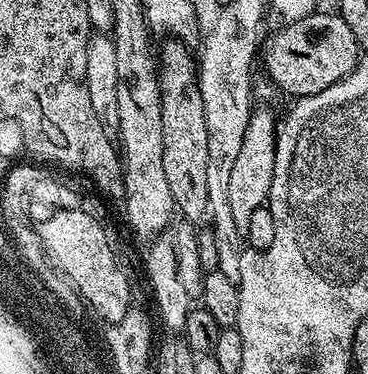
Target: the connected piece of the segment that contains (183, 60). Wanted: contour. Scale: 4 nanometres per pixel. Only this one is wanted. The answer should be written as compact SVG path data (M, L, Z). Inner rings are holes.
M175 39L169 41L161 49L161 61L159 57L159 84L161 90L161 109L163 125L163 164L164 174L170 183L171 199L176 212L184 216L186 222L198 223L208 214L207 199L207 127L203 115L203 95L199 91L197 82L198 62L182 46L182 42Z

